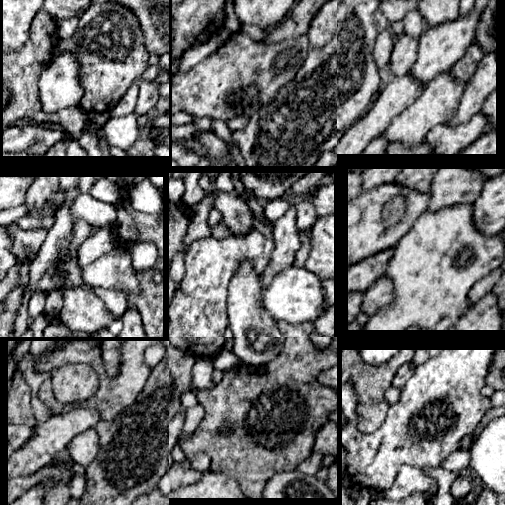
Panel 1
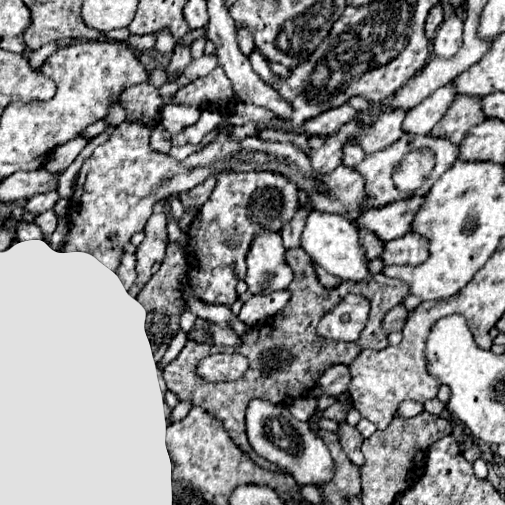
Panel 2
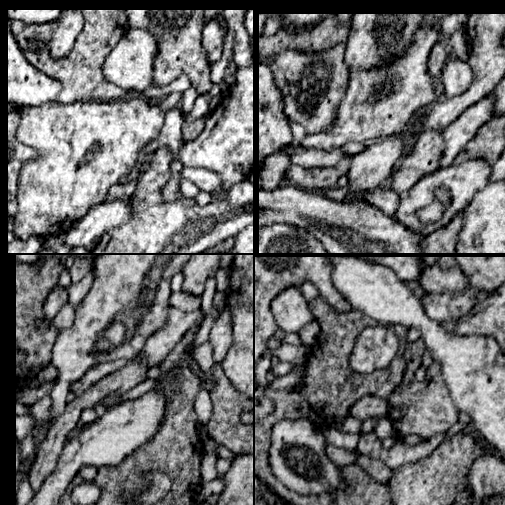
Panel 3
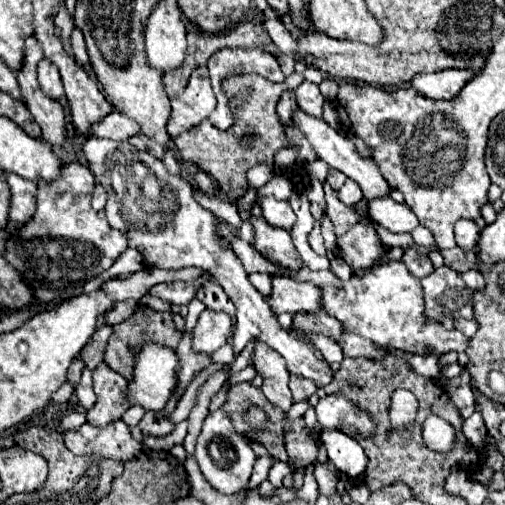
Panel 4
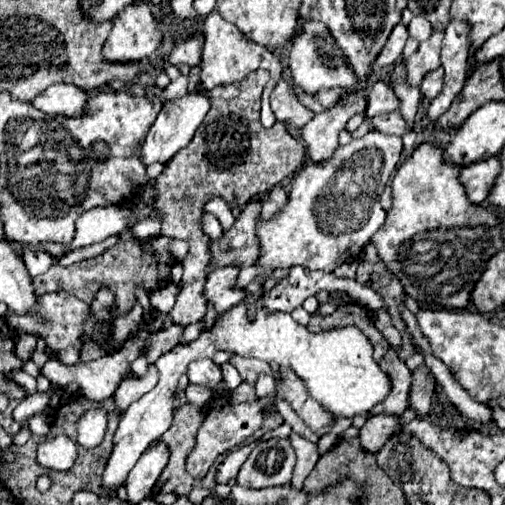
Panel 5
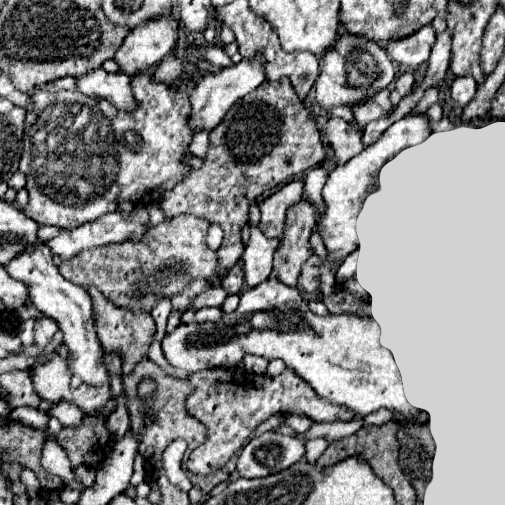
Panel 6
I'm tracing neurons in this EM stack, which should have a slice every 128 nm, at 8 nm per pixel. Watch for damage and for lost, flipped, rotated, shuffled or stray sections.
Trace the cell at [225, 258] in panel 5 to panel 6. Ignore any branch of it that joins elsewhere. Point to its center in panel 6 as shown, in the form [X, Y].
[274, 210]

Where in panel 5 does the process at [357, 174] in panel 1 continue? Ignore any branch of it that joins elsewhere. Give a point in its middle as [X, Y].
[455, 45]

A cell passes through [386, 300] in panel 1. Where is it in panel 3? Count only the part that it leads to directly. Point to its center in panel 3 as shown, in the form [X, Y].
[446, 277]

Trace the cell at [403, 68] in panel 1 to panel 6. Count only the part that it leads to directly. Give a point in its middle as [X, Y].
[463, 90]

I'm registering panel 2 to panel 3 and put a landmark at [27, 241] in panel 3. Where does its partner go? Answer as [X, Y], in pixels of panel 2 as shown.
[7, 175]

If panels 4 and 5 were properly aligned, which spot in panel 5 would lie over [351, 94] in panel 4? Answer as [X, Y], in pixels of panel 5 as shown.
[127, 107]

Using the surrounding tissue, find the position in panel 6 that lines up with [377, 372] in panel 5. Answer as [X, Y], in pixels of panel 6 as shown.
[389, 372]

